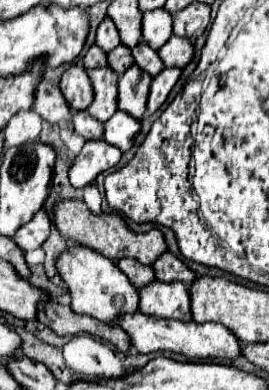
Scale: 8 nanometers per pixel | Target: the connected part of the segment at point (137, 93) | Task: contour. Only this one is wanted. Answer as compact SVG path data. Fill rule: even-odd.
M131 66L119 78L119 108L129 112L129 116L141 120L147 108L147 94L149 94L151 78L139 66Z

